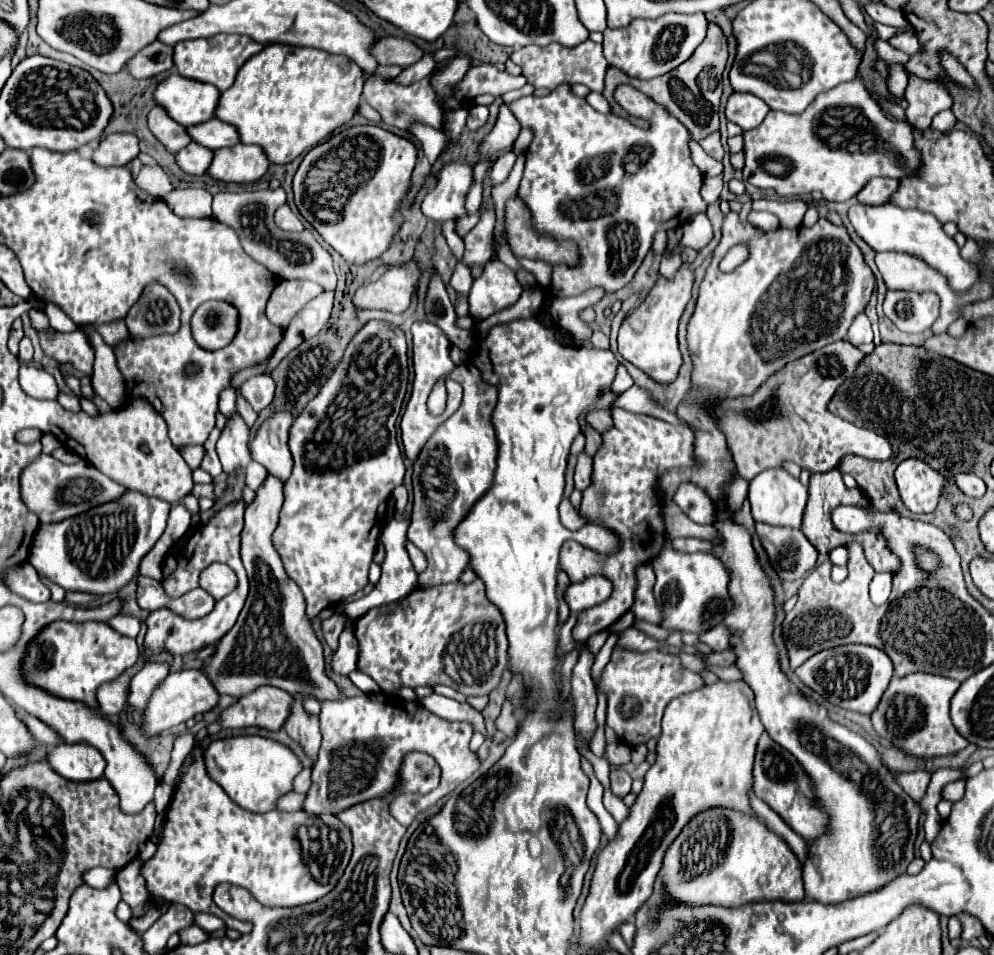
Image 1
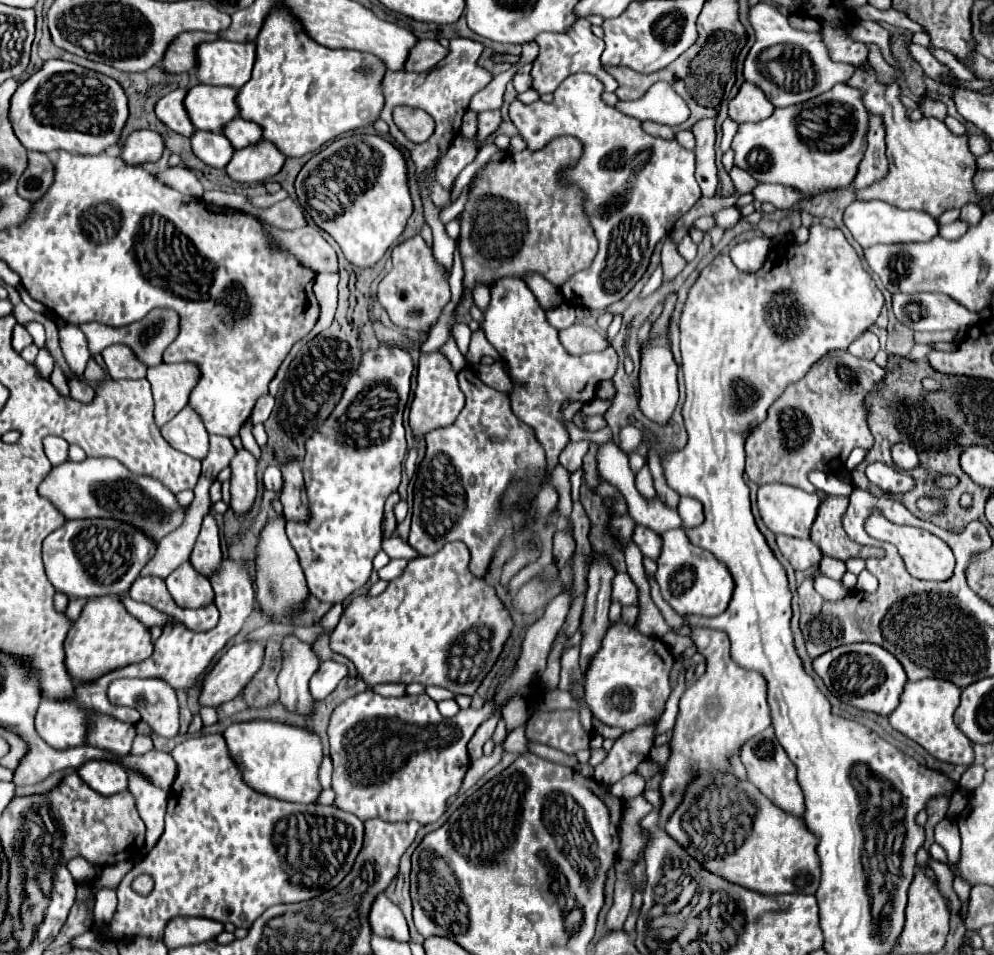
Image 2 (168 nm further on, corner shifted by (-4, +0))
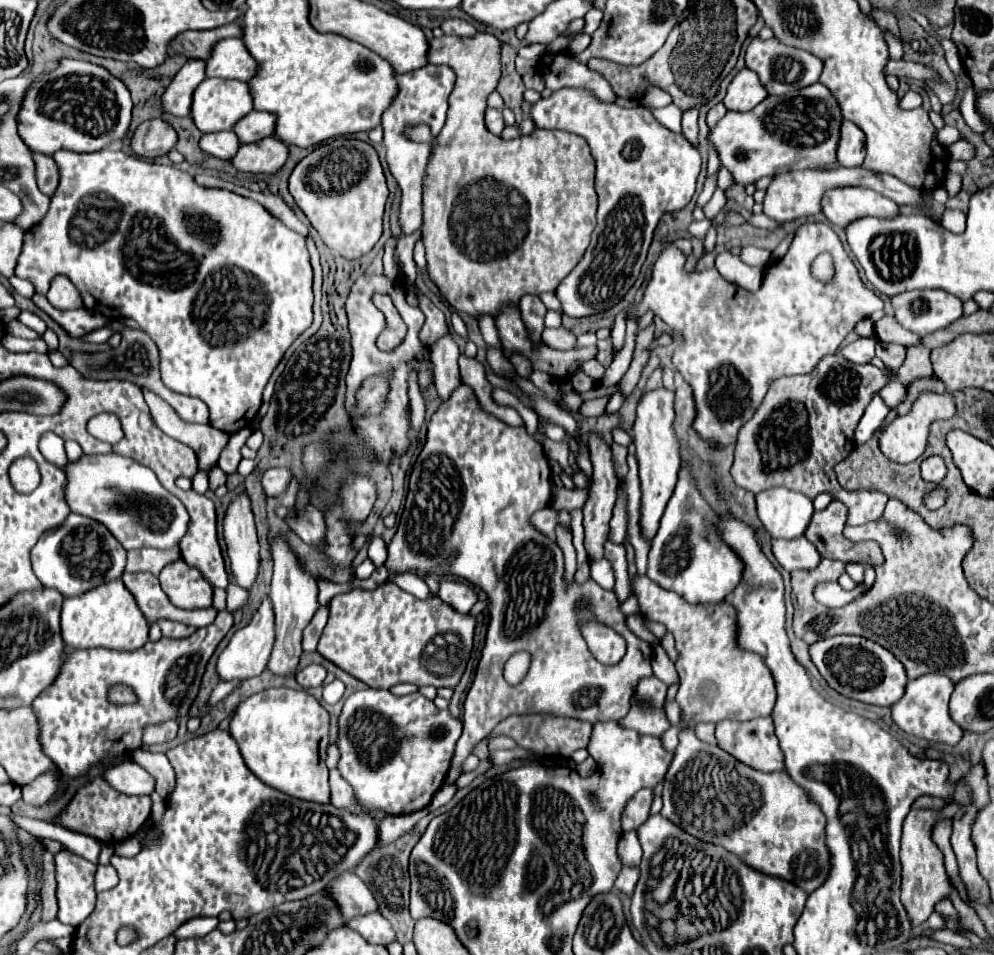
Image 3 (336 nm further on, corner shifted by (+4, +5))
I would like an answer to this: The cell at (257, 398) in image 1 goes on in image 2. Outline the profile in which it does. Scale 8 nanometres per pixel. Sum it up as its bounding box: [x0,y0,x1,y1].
[251,393,275,423]

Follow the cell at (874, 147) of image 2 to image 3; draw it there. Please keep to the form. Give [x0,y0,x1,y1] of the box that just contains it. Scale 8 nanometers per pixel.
[837,120,863,166]

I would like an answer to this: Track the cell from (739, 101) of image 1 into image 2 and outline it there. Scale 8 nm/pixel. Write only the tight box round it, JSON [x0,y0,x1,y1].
[729,83,775,123]

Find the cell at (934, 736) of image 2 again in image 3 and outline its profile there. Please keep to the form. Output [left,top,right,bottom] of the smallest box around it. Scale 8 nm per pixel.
[891,674,963,744]

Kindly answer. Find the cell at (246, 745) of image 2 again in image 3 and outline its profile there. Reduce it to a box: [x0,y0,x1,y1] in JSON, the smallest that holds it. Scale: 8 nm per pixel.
[229,688,331,804]

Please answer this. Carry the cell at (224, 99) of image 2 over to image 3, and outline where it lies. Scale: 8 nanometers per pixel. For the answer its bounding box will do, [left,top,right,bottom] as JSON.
[191,78,253,134]

